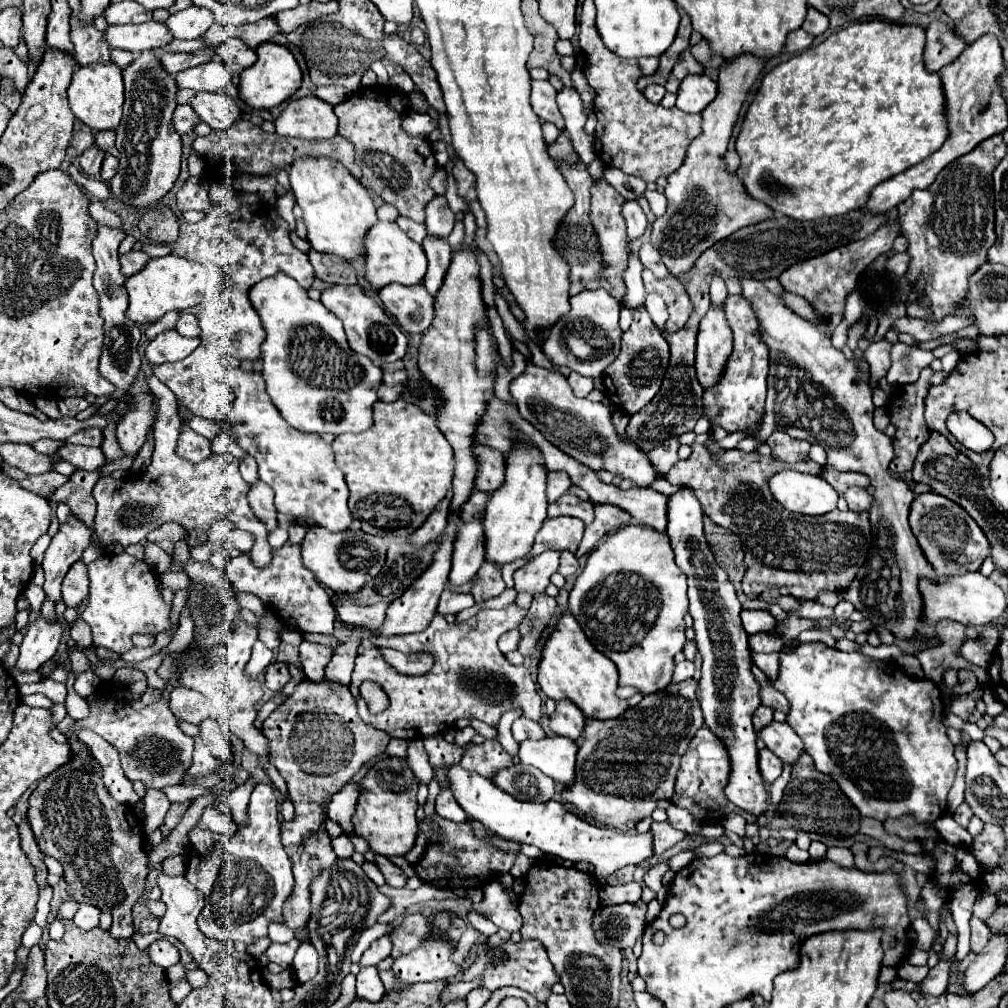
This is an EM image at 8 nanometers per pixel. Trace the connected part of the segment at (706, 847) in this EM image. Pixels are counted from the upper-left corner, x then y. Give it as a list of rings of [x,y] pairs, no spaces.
[[[705,842],[695,850],[695,858],[713,857],[724,851],[724,845],[718,842]]]

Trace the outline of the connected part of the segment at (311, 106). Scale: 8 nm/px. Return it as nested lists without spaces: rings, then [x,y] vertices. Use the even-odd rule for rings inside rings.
[[[316,95],[290,101],[274,123],[276,133],[298,139],[330,139],[338,129],[338,117],[334,115],[332,105]]]

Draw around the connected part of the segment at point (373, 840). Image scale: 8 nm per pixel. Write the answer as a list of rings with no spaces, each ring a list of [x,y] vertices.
[[[386,757],[384,761],[376,763],[376,767],[372,767],[360,783],[362,783],[362,793],[358,797],[356,811],[352,815],[356,835],[364,837],[370,849],[378,855],[384,857],[406,855],[414,847],[418,835],[416,793],[420,781],[414,777],[404,759]]]

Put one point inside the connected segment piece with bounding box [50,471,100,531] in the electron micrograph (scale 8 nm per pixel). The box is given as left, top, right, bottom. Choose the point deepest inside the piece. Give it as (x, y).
(77, 493)

